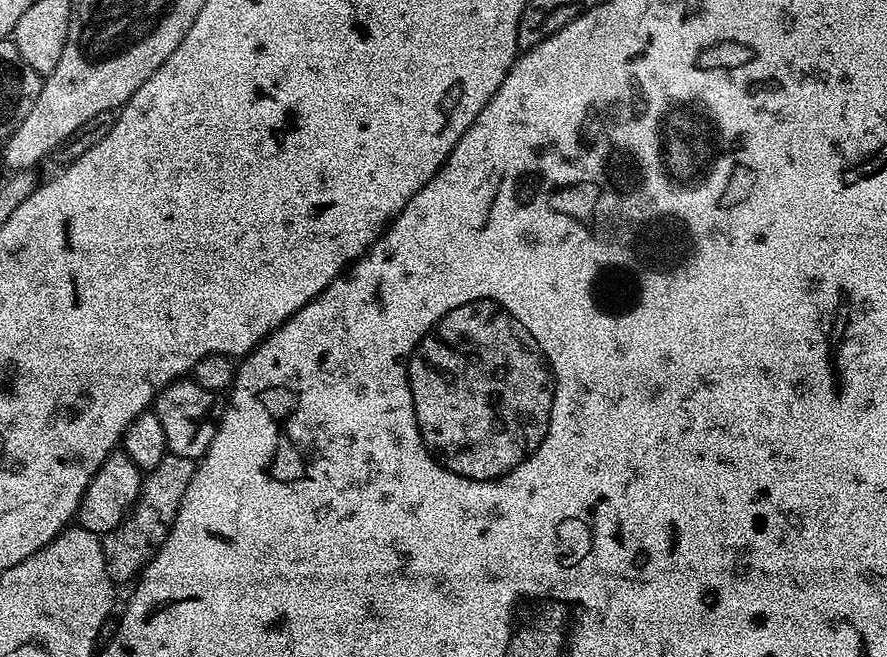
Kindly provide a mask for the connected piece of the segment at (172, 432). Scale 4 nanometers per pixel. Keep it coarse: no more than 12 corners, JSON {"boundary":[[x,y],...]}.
{"boundary":[[167,384],[154,411],[169,453],[199,461],[214,442],[217,393]]}

